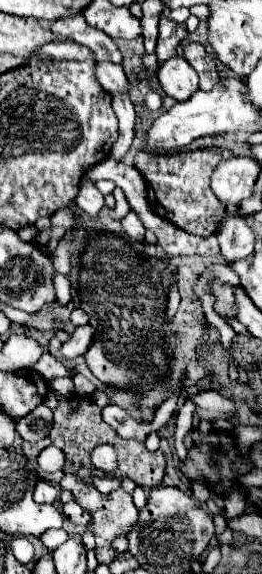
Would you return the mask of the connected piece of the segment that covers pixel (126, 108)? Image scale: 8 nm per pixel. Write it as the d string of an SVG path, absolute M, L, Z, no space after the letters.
M113 97L113 111L119 119L119 139L113 145L111 155L117 157L119 161L125 157L125 153L129 151L131 143L133 143L133 135L135 135L135 109L133 103L129 101L129 97Z

